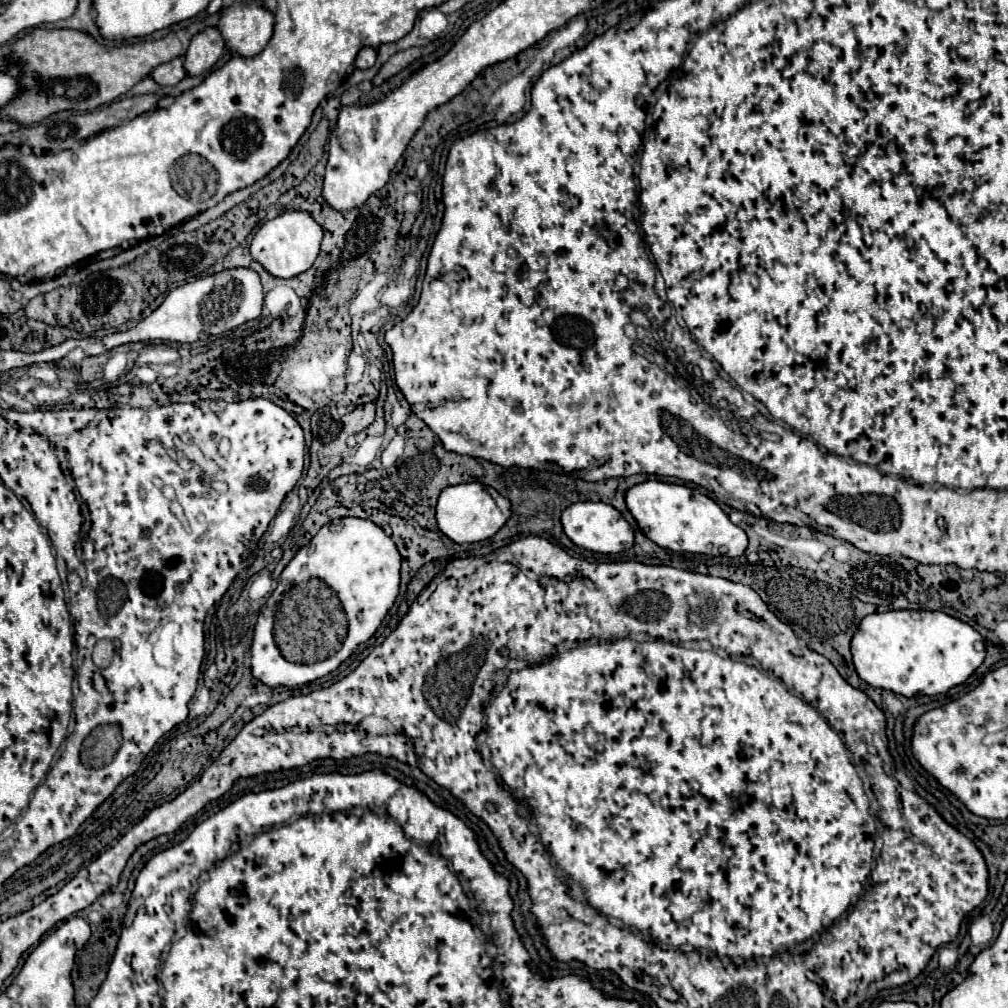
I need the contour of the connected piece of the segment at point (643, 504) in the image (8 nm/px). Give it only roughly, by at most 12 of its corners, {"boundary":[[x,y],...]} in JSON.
{"boundary":[[645,481],[627,491],[669,551],[739,557],[747,535],[707,495]]}

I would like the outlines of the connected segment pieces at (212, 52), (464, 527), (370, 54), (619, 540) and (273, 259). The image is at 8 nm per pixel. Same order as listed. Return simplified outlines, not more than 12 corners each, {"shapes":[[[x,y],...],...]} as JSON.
{"shapes":[[[207,27],[191,39],[185,71],[207,73],[223,55],[217,29]],[[481,483],[441,491],[435,518],[455,543],[495,535],[509,501]],[[363,47],[355,59],[357,69],[375,65],[375,49]],[[579,501],[561,515],[581,549],[619,553],[633,529],[601,501]],[[301,211],[259,227],[251,257],[291,279],[315,263],[323,229]]]}

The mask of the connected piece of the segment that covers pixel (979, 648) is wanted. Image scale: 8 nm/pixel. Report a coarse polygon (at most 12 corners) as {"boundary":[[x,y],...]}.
{"boundary":[[885,611],[851,639],[871,687],[913,697],[967,681],[983,637],[941,611]]}

